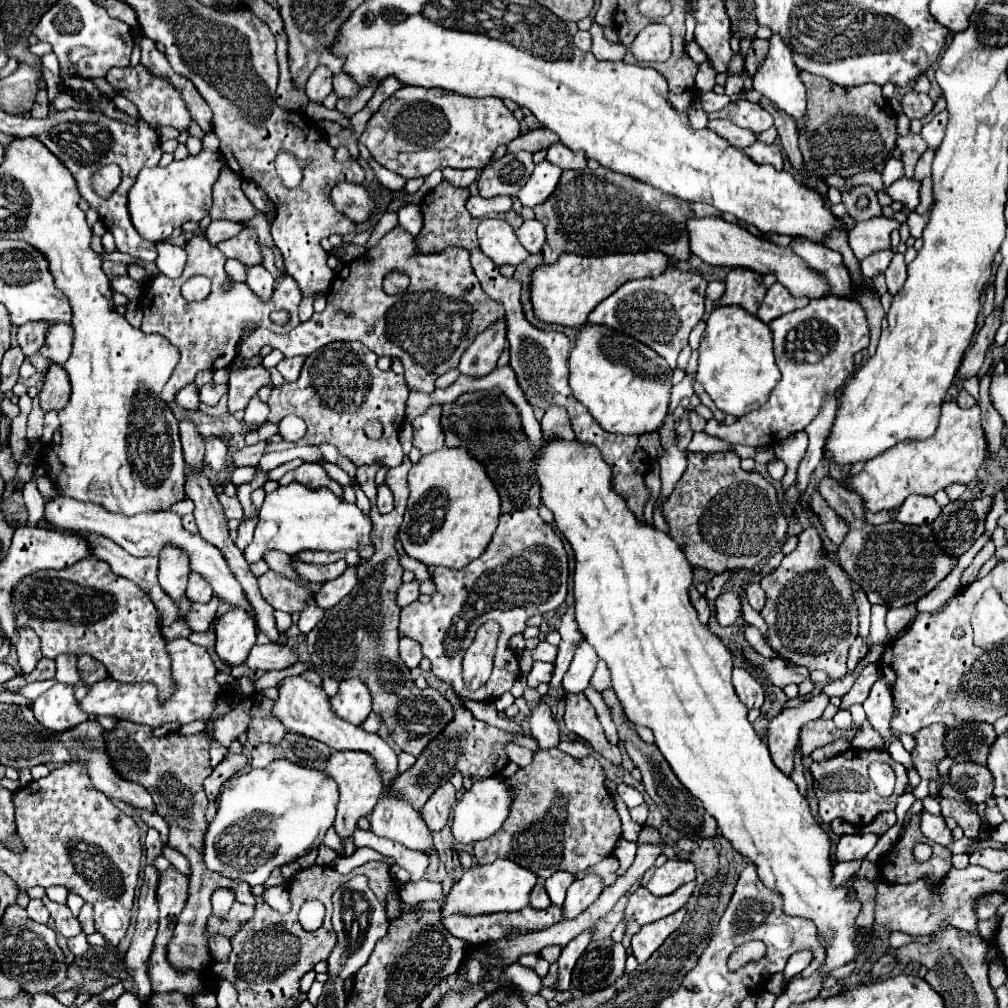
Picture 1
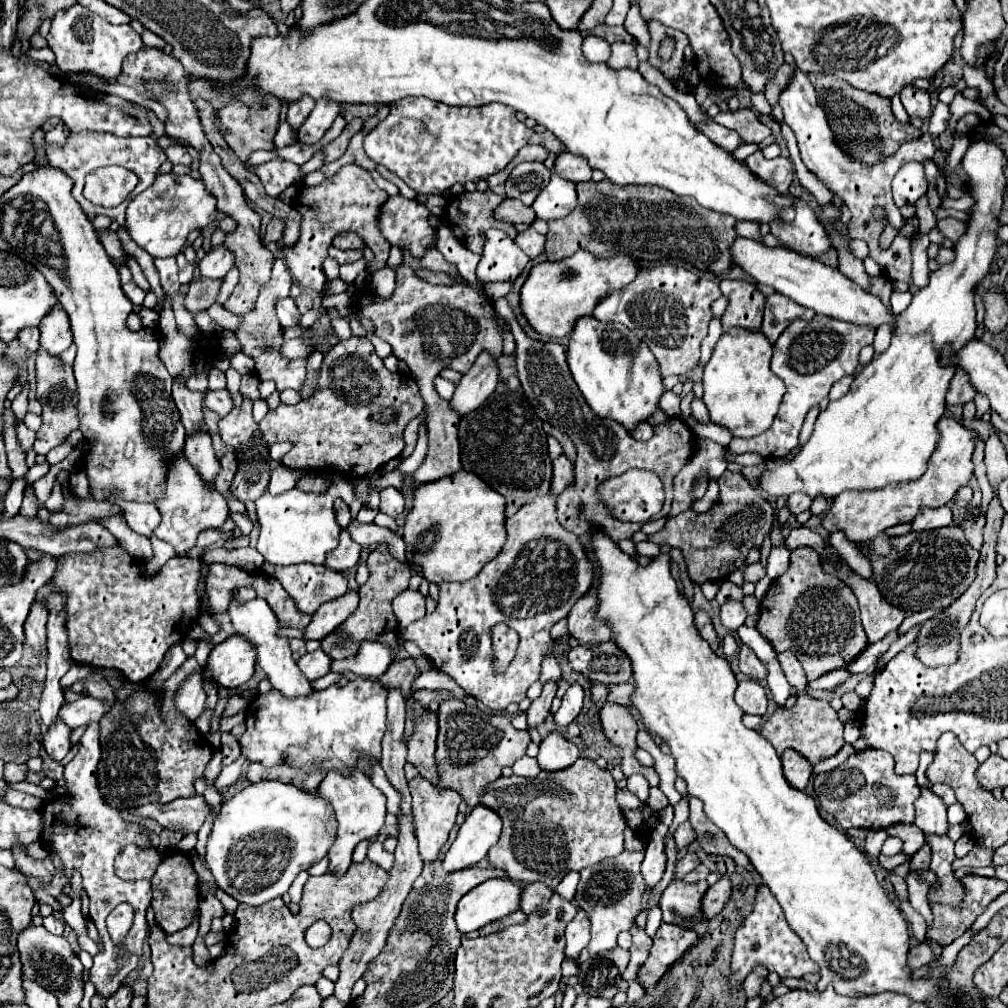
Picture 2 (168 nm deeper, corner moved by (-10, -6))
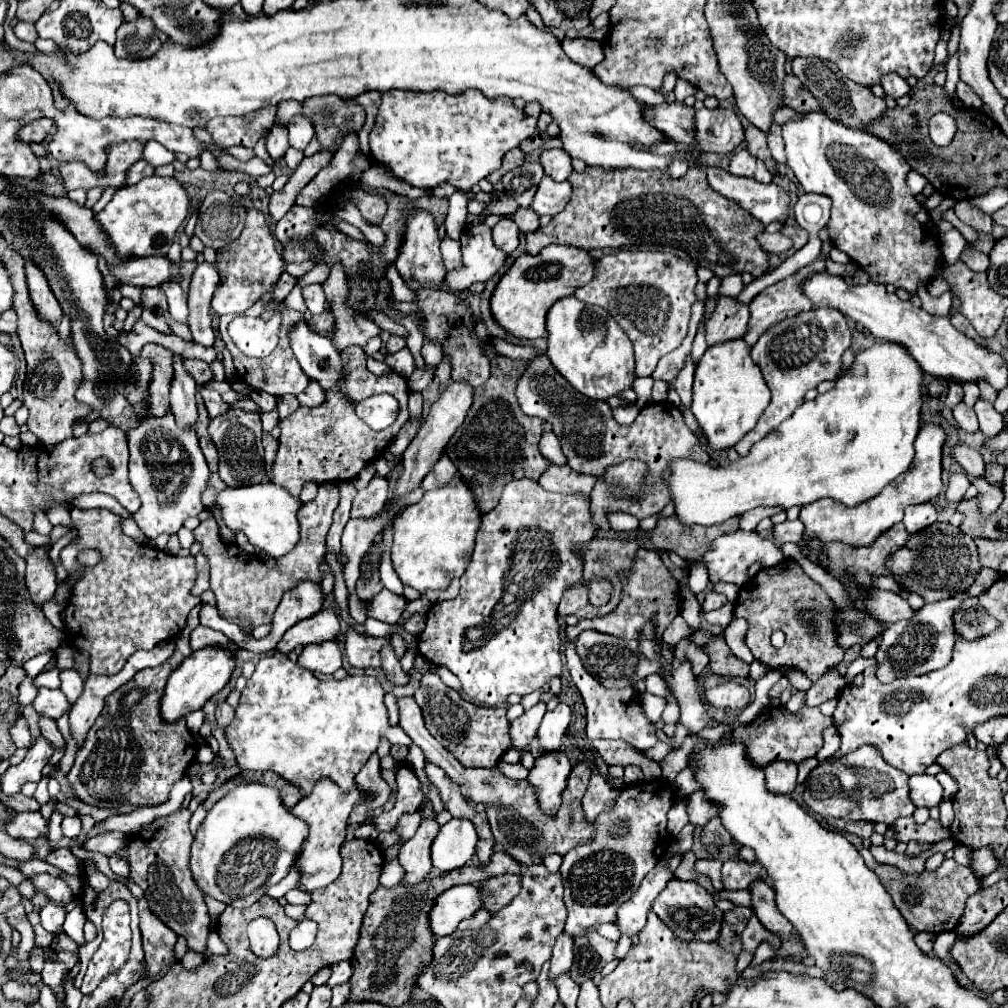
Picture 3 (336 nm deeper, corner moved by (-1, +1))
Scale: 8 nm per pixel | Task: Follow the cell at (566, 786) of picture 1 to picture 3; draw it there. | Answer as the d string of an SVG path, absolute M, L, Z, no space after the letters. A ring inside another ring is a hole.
M399 698L399 726L407 732L407 736L423 750L425 758L439 768L445 770L453 782L461 786L461 792L467 800L475 804L485 804L485 812L489 818L491 834L495 838L495 850L501 850L509 854L515 862L519 862L523 868L543 864L543 858L549 854L565 856L571 848L587 844L595 836L595 822L589 822L583 814L581 800L587 792L589 780L591 780L591 768L585 762L577 762L571 768L571 774L567 778L567 786L563 790L561 808L557 810L557 816L547 816L543 810L539 810L537 802L537 790L527 780L513 780L507 778L497 766L495 768L463 768L453 754L449 754L425 728L421 708L417 706L415 698Z

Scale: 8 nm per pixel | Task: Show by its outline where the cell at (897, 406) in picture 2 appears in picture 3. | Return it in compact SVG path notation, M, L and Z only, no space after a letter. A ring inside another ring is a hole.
M877 342L873 344L869 350L865 352L859 352L855 356L855 362L853 366L841 376L837 378L835 386L825 392L825 394L817 394L815 400L811 402L803 402L795 414L785 420L777 432L769 434L767 438L763 438L761 442L757 442L749 454L745 458L739 458L737 462L729 464L729 466L711 466L711 464L699 464L699 462L693 462L693 460L677 460L673 462L671 466L671 478L669 478L669 484L671 484L671 496L673 496L673 502L675 502L675 512L679 514L681 522L683 524L703 524L703 526L711 526L711 524L717 524L717 522L725 522L729 520L731 516L737 516L737 514L743 514L755 506L783 506L785 510L791 508L791 506L805 506L805 504L811 504L815 500L821 500L821 498L833 498L837 502L843 502L845 506L857 506L869 498L873 498L875 494L879 494L883 490L883 486L887 486L891 480L895 480L899 474L907 472L911 462L913 462L913 456L915 456L915 448L913 448L913 442L919 434L919 416L921 416L921 406L923 406L923 370L921 366L917 364L917 360L909 354L909 350L905 346L899 346L895 342Z

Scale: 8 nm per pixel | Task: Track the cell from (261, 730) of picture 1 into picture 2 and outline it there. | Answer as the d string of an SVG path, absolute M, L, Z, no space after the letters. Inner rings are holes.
M362 677L350 681L344 687L330 685L324 691L314 689L306 697L284 697L276 689L270 689L268 693L258 693L246 711L246 731L238 741L242 747L242 755L250 763L262 763L266 767L290 765L306 773L342 771L344 775L356 771L358 761L366 759L362 771L366 777L370 777L370 765L374 761L380 761L382 755L382 737L386 733L386 693L388 691L378 681Z

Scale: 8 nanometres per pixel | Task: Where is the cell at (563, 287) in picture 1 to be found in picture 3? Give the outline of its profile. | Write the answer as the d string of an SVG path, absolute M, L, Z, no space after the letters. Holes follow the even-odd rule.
M547 246L537 256L521 254L515 264L503 274L493 296L491 310L497 322L517 338L535 340L547 334L549 308L559 300L573 296L579 286L593 280L597 270L595 258L589 250L577 246Z

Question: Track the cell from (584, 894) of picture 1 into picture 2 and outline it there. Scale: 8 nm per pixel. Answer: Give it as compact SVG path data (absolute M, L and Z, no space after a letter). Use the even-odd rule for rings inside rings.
M578 909L576 917L566 927L566 947L564 947L566 959L576 961L580 951L588 945L588 941L590 941L590 921L588 921L586 913L582 913L582 909Z

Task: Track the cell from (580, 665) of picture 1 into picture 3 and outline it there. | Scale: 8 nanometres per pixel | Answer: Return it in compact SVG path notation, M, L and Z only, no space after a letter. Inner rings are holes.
M559 702L555 710L547 710L537 732L543 752L561 748L561 740L569 722L571 722L571 708L565 702Z

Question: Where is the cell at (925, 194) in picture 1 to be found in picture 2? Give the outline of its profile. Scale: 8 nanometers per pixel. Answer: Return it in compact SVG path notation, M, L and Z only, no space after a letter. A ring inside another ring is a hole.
M946 217L946 219L938 221L938 229L944 233L944 237L948 241L956 243L966 233L966 223L962 223L958 219L952 219L952 217Z

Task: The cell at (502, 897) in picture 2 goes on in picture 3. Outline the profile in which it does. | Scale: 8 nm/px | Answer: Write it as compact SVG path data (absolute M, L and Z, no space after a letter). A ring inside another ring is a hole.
M475 884L453 886L443 892L433 910L431 910L431 926L437 938L455 932L461 920L471 918L481 908L481 888Z

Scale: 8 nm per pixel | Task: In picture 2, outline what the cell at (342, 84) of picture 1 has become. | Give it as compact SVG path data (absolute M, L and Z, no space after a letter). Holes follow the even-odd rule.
M342 105L342 115L346 121L352 121L352 119L370 119L374 117L378 111L376 105Z

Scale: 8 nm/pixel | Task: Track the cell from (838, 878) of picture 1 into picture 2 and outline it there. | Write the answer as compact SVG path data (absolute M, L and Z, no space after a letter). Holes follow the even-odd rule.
M870 831L868 833L868 837L866 837L866 853L868 853L868 857L878 857L886 837L888 837L886 831Z

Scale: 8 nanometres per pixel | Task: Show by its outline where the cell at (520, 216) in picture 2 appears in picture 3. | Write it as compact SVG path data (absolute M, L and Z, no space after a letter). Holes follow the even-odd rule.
M519 208L513 214L513 222L523 230L523 232L533 232L539 228L539 216L533 214L531 208Z

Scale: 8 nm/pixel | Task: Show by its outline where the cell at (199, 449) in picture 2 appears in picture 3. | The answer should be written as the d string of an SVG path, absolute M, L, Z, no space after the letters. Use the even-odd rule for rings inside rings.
M175 356L173 362L175 376L171 382L171 410L177 420L179 428L195 428L197 424L197 404L195 404L195 392L197 384L191 378L191 374L183 368L181 356Z

